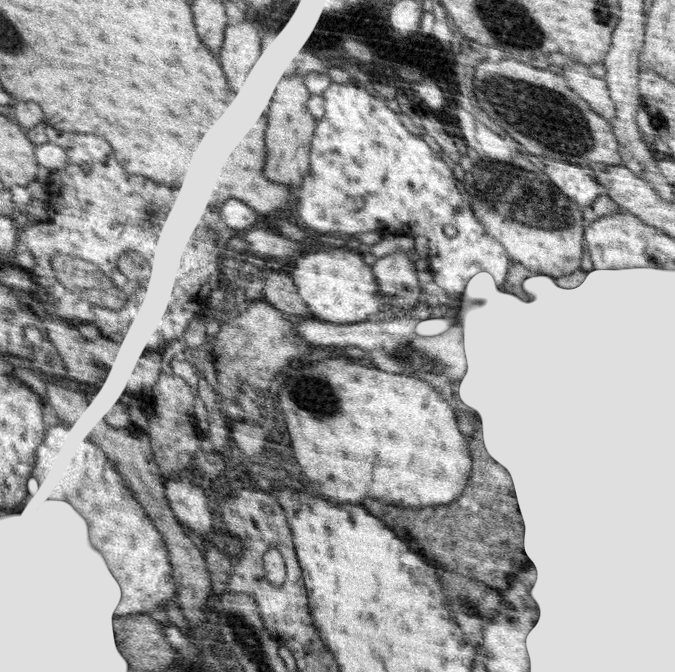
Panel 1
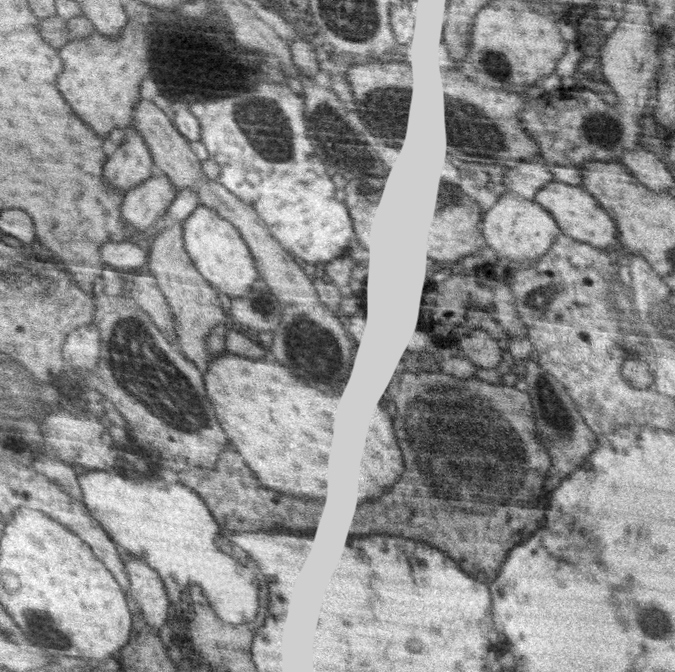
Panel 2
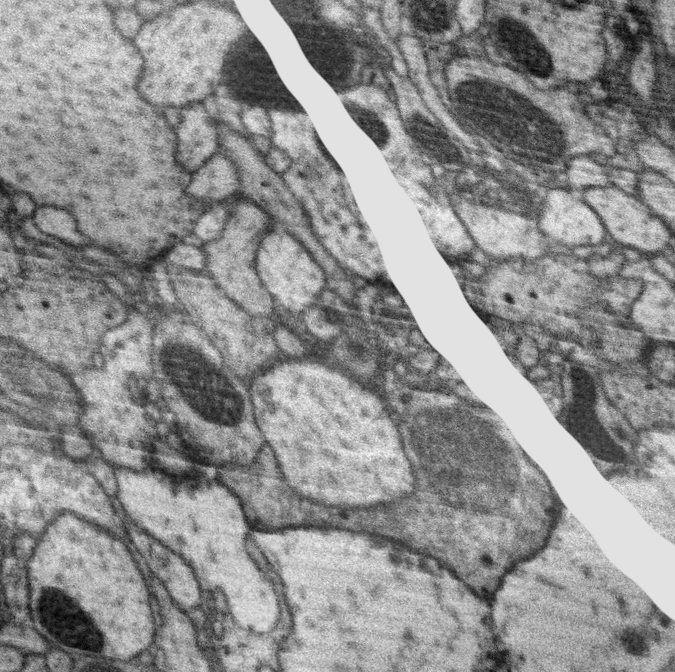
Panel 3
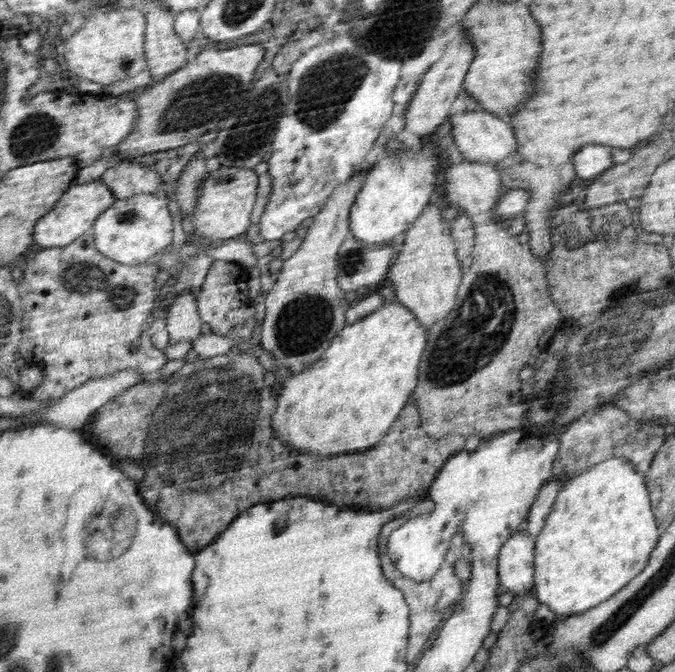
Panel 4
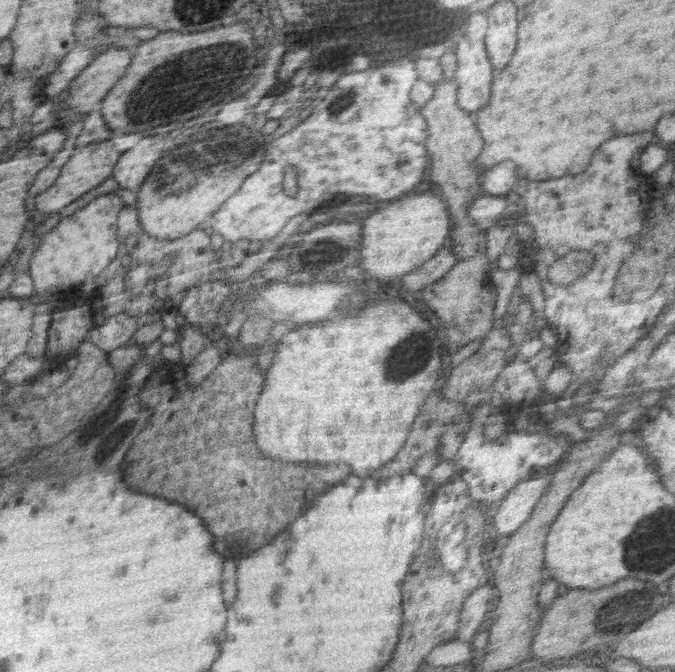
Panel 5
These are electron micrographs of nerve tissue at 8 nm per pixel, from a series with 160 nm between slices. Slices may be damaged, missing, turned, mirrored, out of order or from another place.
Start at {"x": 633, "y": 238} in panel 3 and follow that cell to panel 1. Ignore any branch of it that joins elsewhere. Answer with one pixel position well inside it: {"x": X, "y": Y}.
{"x": 632, "y": 193}

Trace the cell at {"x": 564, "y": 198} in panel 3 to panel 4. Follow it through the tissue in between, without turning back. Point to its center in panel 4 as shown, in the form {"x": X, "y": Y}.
{"x": 128, "y": 232}

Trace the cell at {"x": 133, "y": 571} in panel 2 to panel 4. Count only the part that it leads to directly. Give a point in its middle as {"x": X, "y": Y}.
{"x": 514, "y": 562}

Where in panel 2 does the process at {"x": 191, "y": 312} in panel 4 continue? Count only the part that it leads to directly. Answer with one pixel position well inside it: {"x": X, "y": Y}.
{"x": 480, "y": 347}

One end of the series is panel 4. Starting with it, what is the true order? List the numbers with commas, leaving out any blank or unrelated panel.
4, 2, 3, 5, 1

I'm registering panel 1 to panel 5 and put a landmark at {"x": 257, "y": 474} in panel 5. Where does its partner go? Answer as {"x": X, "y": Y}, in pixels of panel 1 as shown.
{"x": 449, "y": 510}

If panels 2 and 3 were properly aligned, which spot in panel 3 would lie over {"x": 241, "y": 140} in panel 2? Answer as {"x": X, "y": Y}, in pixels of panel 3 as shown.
{"x": 302, "y": 146}

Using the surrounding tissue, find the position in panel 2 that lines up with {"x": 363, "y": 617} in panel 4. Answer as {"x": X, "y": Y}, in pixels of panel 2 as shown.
{"x": 327, "y": 659}

